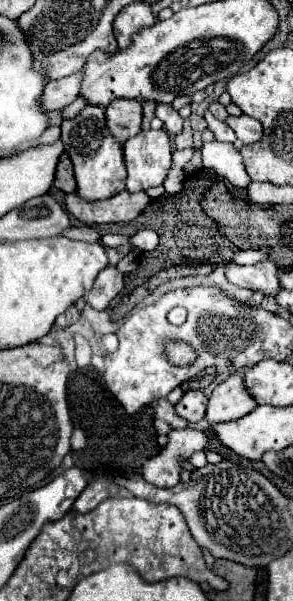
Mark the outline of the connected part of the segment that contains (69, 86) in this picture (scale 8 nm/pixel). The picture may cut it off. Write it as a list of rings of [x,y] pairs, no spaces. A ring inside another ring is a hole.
[[[81,72],[59,78],[59,80],[51,80],[45,86],[45,94],[43,94],[45,106],[43,108],[47,112],[61,110],[61,108],[69,106],[79,96],[79,90],[81,90]]]

